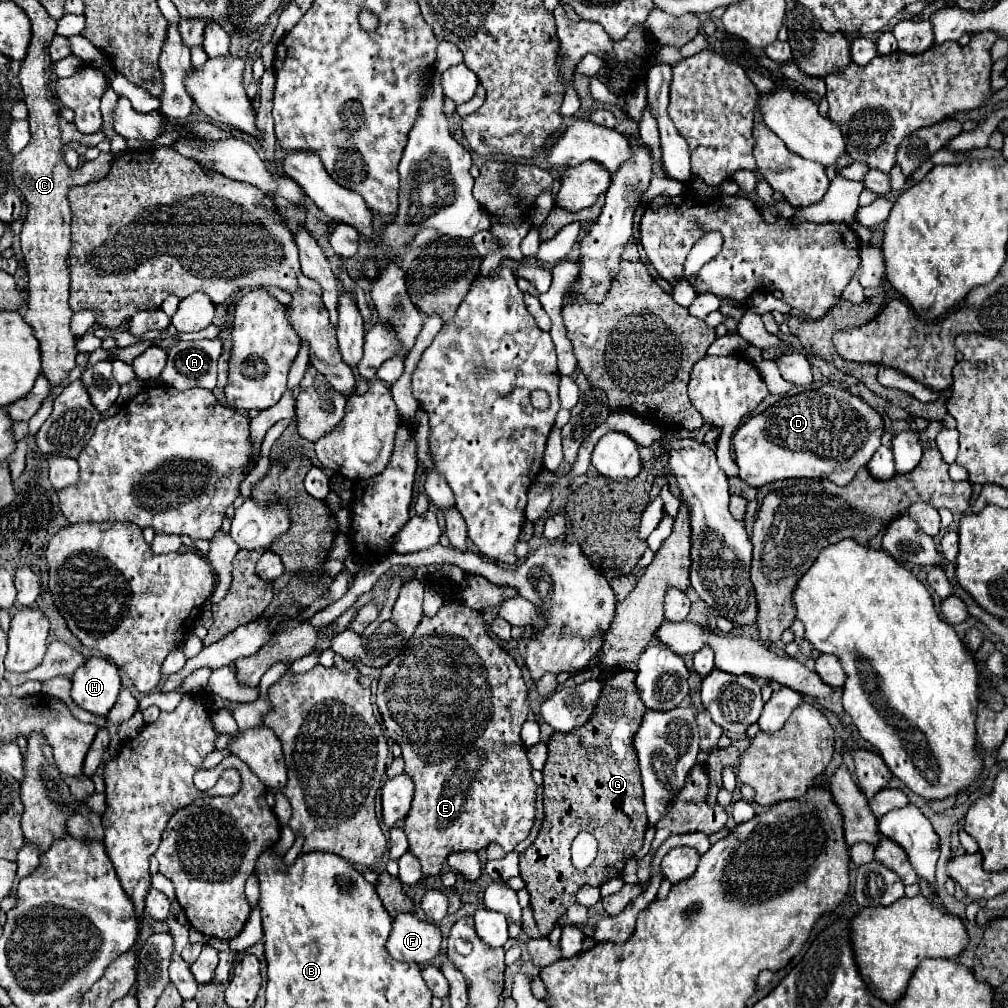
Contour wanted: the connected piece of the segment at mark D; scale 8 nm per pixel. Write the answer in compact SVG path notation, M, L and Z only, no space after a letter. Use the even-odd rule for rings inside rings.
M836 386L784 396L762 414L750 416L732 436L740 478L760 488L784 478L826 478L846 486L858 468L866 466L884 434L882 414L862 396Z

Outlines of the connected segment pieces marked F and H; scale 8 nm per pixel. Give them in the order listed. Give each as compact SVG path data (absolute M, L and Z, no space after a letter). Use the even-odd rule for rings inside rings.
M402 914L392 920L392 934L388 938L388 954L400 962L430 964L442 950L440 928L418 920L412 914Z
M88 658L72 678L74 702L98 716L106 716L120 692L120 668L106 658Z

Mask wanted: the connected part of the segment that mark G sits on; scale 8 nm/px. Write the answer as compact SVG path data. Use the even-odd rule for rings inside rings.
M618 670L602 684L592 718L568 734L554 732L548 740L548 760L542 768L544 820L536 840L520 854L520 878L530 892L530 908L542 936L548 936L558 916L576 902L580 886L602 886L612 878L622 878L626 862L644 844L648 818L632 742L646 706L636 692L634 678L636 672ZM584 830L598 840L598 856L588 870L580 872L570 862L570 846Z

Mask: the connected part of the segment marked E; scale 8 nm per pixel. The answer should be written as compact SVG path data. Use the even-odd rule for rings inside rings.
M442 606L440 612L436 616L422 616L412 640L406 644L406 650L402 650L402 654L398 654L398 658L394 658L388 666L382 668L382 674L378 678L378 692L376 692L376 704L378 710L382 714L384 726L388 730L388 734L402 746L402 758L406 762L404 772L410 774L410 778L416 784L416 792L414 792L414 802L412 808L404 820L404 832L408 836L410 842L410 852L420 860L422 866L422 874L424 878L434 878L440 876L442 864L446 860L446 856L450 852L458 852L458 850L472 850L478 852L482 848L486 848L488 844L496 842L500 844L504 850L514 850L514 846L518 842L522 842L528 834L530 828L534 824L534 802L536 802L536 784L532 782L532 766L526 760L526 746L520 740L520 728L528 716L528 704L526 704L526 684L522 678L520 668L516 666L514 658L506 652L506 648L494 640L492 636L488 636L486 632L486 622L482 616L474 618L474 610L468 606Z

